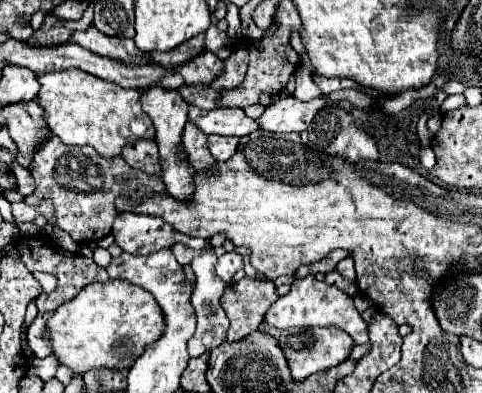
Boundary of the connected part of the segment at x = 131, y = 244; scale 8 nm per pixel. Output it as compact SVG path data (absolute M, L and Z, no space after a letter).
M120 212L118 218L114 220L112 236L116 244L132 256L146 256L150 252L170 248L178 242L196 250L206 246L206 240L190 238L182 232L176 232L160 216L150 216L150 214Z

